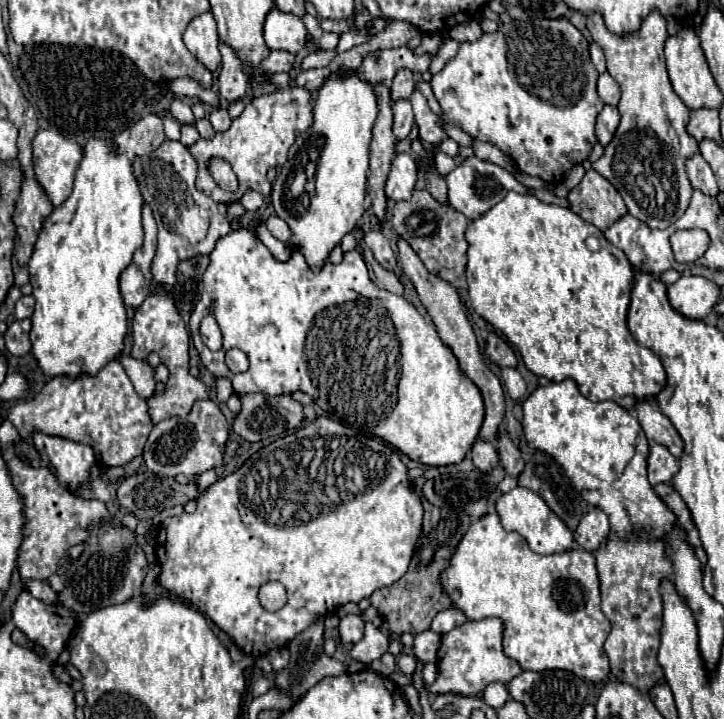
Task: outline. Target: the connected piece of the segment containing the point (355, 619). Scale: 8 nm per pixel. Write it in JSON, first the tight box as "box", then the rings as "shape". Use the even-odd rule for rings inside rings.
{"box":[339,615,363,645],"shape":[[[347,615],[341,619],[339,623],[339,633],[341,633],[341,641],[343,645],[353,645],[359,639],[363,639],[363,619],[361,615]]]}

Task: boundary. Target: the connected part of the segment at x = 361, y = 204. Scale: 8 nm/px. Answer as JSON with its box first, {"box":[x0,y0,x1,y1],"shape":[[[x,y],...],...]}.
{"box":[273,69,377,271],"shape":[[[353,69],[345,73],[331,73],[323,79],[323,85],[315,97],[315,121],[313,125],[299,135],[299,139],[291,145],[285,165],[281,173],[273,181],[273,209],[285,219],[293,231],[289,241],[291,247],[299,247],[303,255],[307,255],[307,263],[315,267],[315,271],[325,263],[329,251],[339,245],[345,233],[351,233],[359,219],[365,213],[365,193],[367,193],[367,173],[369,173],[369,147],[373,141],[373,123],[377,119],[377,93],[375,87],[355,75]]]}

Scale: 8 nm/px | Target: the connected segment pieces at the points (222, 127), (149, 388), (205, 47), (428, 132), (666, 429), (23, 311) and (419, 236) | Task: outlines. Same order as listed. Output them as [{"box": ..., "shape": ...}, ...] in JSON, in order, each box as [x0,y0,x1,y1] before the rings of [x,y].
[{"box":[209,107,231,131],"shape":[[[219,107],[215,109],[211,115],[209,115],[209,121],[213,125],[215,131],[227,131],[229,125],[231,125],[231,119],[229,119],[229,113],[225,107]]]},{"box":[119,355,155,397],"shape":[[[129,355],[119,357],[119,361],[123,363],[129,379],[133,381],[135,391],[141,397],[151,397],[155,391],[155,367],[151,367],[147,359],[135,359]]]},{"box":[183,11,221,71],"shape":[[[205,11],[191,19],[183,33],[183,41],[187,49],[211,71],[215,71],[221,63],[219,53],[219,37],[217,37],[217,23],[211,11]]]},{"box":[409,17,603,183],"shape":[[[567,17],[511,21],[499,27],[495,33],[483,33],[477,41],[463,41],[455,59],[451,59],[439,73],[433,75],[431,85],[433,95],[441,105],[441,115],[435,115],[429,109],[425,97],[423,106],[416,102],[416,95],[421,95],[419,91],[415,90],[409,100],[419,137],[425,143],[439,145],[443,139],[447,139],[443,123],[455,125],[469,133],[475,141],[493,143],[503,153],[511,155],[523,173],[541,177],[543,181],[559,183],[563,177],[563,165],[565,171],[569,171],[573,165],[585,161],[597,143],[593,133],[595,117],[603,109],[595,89],[597,77],[599,73],[589,59],[589,43]]]},{"box":[635,401,683,459],"shape":[[[639,401],[635,407],[635,415],[649,439],[649,443],[661,443],[665,445],[675,459],[683,455],[683,439],[675,431],[675,427],[669,423],[669,419],[651,403]]]},{"box":[15,295,33,319],"shape":[[[23,295],[15,305],[15,319],[29,319],[33,315],[33,297]]]},{"box":[387,191,469,283],"shape":[[[413,191],[413,197],[409,201],[397,201],[391,205],[387,213],[387,225],[393,233],[401,235],[409,241],[409,245],[415,249],[415,253],[421,257],[425,267],[441,275],[441,279],[453,283],[465,275],[467,265],[467,239],[465,231],[469,227],[469,219],[455,211],[451,205],[439,203],[429,191]]]}]

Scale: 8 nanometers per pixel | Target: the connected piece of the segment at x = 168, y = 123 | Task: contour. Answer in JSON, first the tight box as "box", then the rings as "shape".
{"box":[163,117,181,141],"shape":[[[163,117],[163,123],[165,123],[165,135],[169,139],[177,141],[179,135],[181,135],[181,123],[177,119],[173,119],[173,117]]]}

